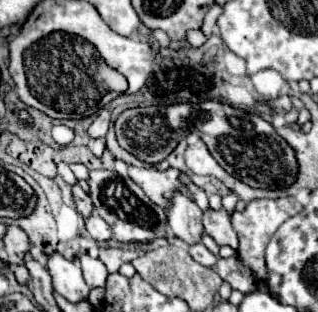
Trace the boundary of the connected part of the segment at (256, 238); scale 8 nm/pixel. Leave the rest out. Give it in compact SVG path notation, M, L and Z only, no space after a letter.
M277 198L277 200L253 200L247 204L245 212L235 212L231 216L231 222L233 222L233 228L239 236L239 258L245 266L251 268L251 272L255 274L255 278L265 284L267 282L267 266L265 266L265 246L269 244L269 238L277 232L277 228L287 220L291 218L293 214L299 214L301 210L301 204L295 200L295 198Z

